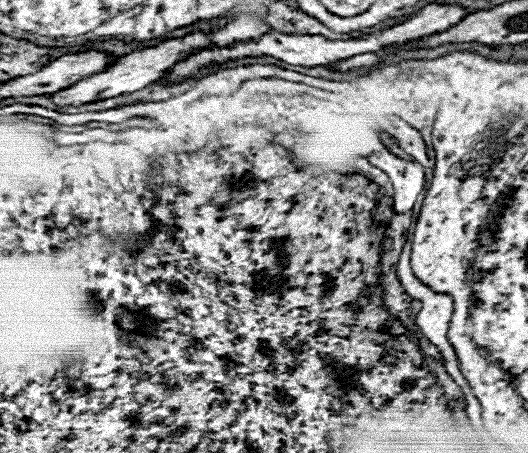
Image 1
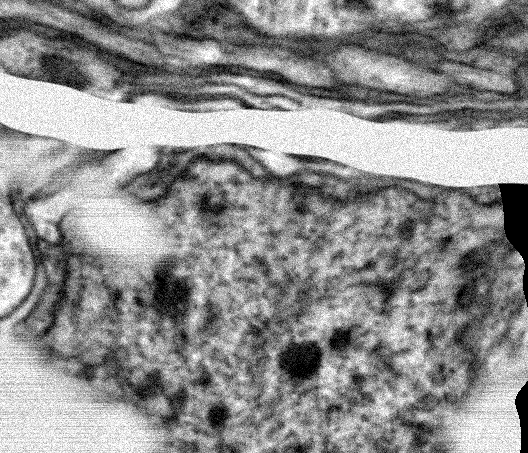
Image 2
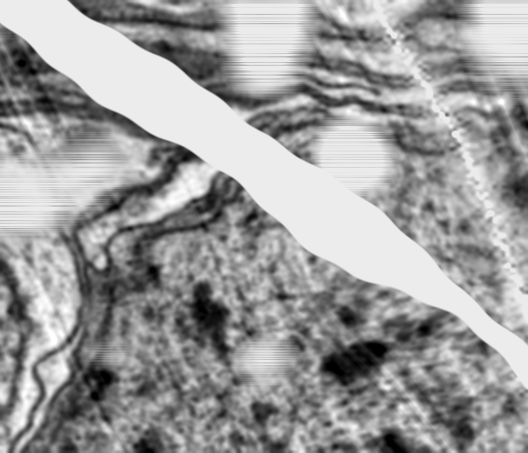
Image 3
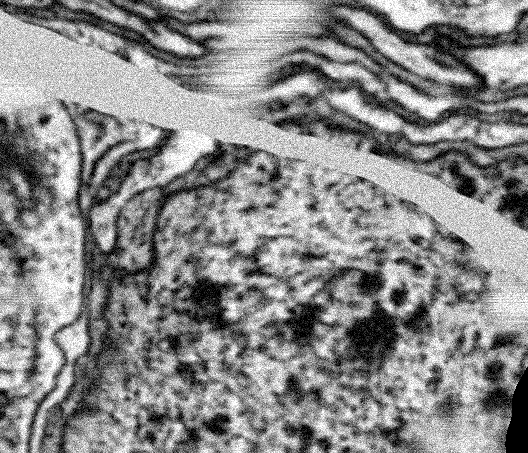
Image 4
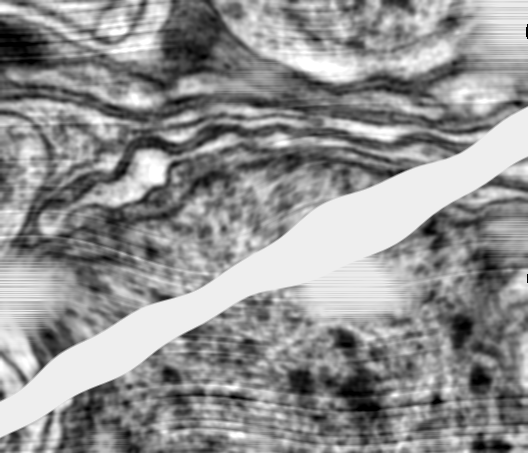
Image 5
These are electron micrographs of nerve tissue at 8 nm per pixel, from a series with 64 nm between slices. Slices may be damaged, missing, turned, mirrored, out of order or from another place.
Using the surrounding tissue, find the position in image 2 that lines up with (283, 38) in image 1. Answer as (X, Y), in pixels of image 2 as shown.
(198, 42)

